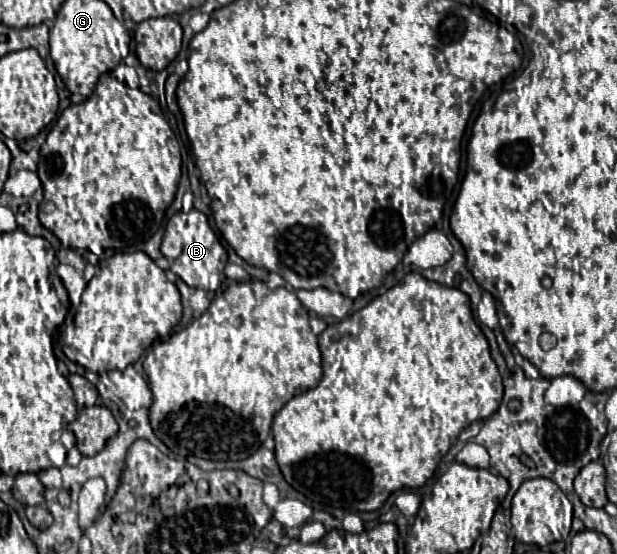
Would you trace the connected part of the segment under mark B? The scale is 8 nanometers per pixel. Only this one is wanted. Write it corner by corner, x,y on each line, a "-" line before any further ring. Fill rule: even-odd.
193,209
189,213
179,212
173,215
167,223
161,253
169,261
169,269
179,275
189,287
199,287
205,291
213,291
221,285
223,269
227,265
227,253
215,233
211,231
207,217
202,212

